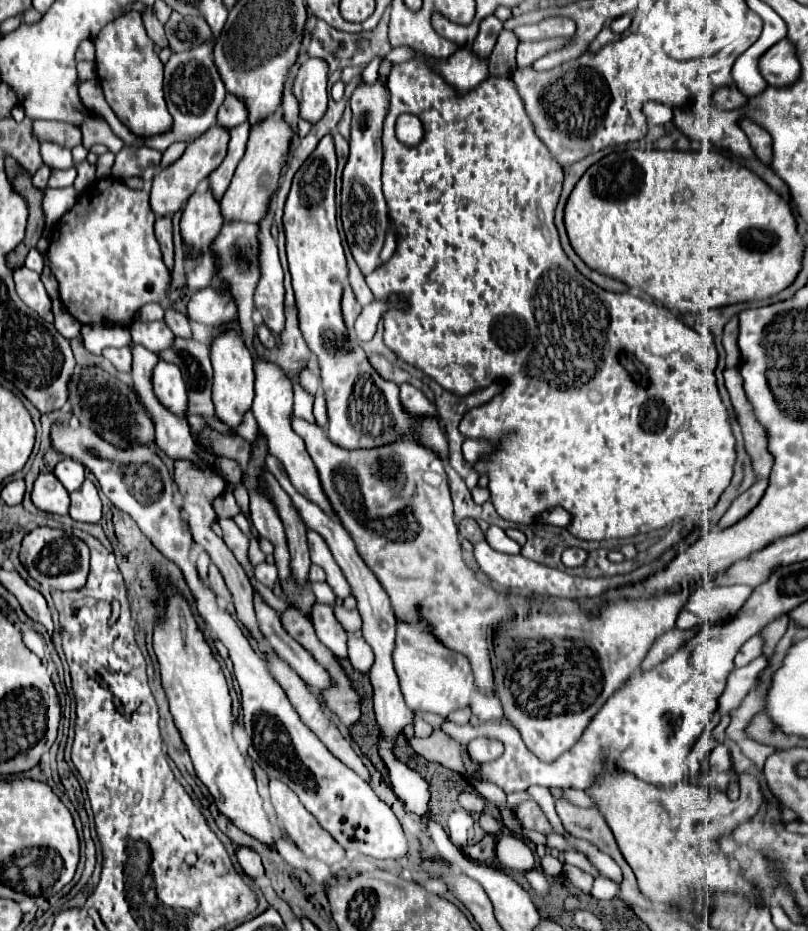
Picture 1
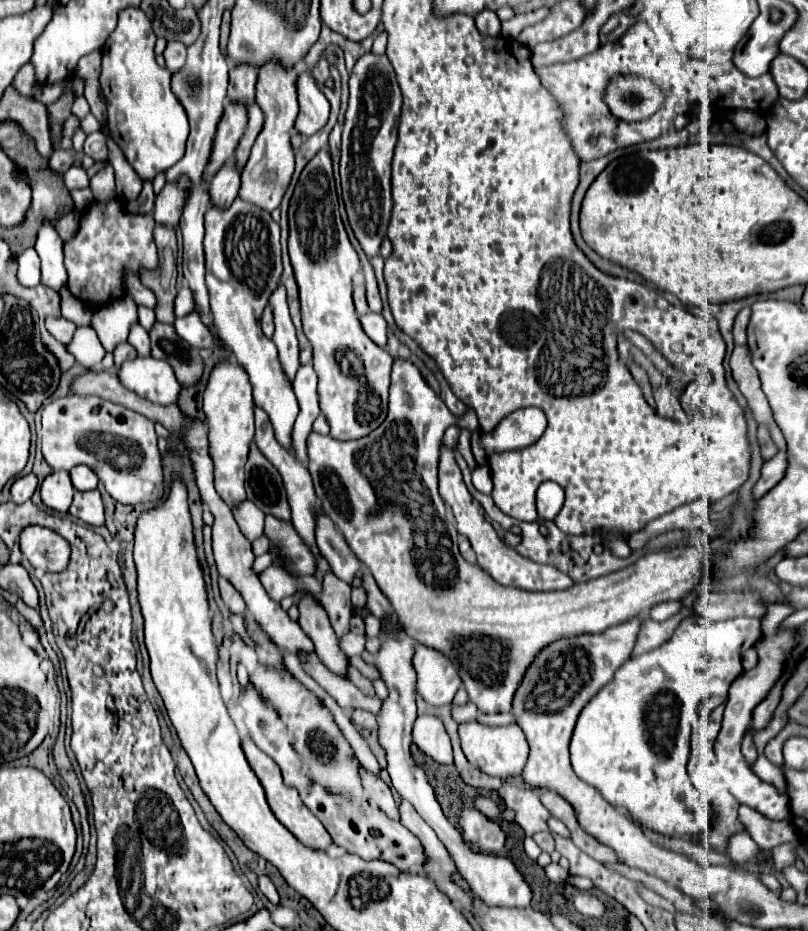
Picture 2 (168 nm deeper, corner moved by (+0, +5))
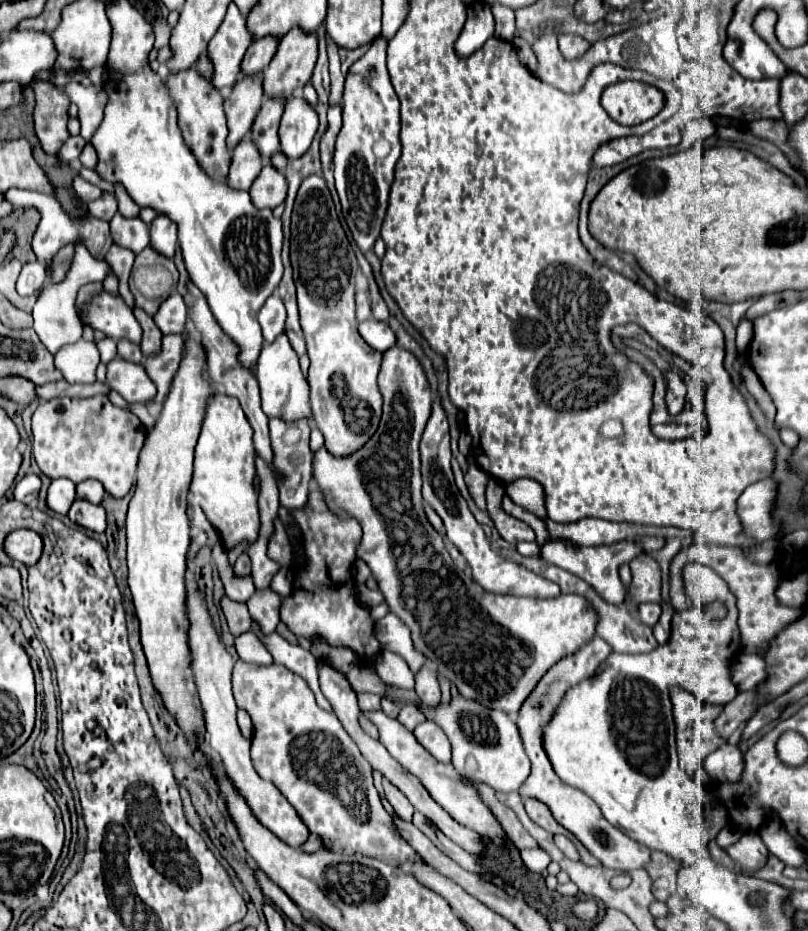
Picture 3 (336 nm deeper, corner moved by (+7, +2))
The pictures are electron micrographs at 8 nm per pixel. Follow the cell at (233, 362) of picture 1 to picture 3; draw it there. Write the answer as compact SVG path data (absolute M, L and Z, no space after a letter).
M214 393L206 405L202 433L194 453L194 477L190 493L204 509L208 521L220 531L224 549L232 549L244 539L254 543L258 537L258 495L252 485L256 473L254 459L256 453L252 445L252 427L240 403L224 393Z

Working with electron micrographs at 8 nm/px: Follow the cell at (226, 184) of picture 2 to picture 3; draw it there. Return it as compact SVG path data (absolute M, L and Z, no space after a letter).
M244 137L232 151L232 167L228 171L226 185L232 189L250 189L252 181L262 169L262 159L250 137Z

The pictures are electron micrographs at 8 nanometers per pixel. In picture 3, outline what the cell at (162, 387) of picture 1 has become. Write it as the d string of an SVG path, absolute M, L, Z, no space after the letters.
M120 357L108 363L106 383L128 403L148 403L156 397L156 385L146 375L146 369L140 363L130 363Z

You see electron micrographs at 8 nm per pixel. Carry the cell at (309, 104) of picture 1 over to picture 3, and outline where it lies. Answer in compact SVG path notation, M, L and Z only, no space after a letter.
M300 95L292 97L280 121L280 151L288 159L304 155L316 135L318 115L316 109Z

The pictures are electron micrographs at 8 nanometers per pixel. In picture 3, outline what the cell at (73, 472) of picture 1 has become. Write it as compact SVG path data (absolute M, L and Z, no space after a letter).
M86 479L82 483L76 485L76 495L80 499L86 499L90 503L100 503L102 497L104 497L104 487L100 481L94 481L94 479Z

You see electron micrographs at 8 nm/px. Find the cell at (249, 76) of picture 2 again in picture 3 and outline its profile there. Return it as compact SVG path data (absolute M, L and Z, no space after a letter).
M264 37L264 39L254 41L248 47L248 51L246 51L246 55L244 55L242 63L240 63L240 73L244 77L258 75L270 63L276 47L278 47L278 41L272 39L272 37Z

